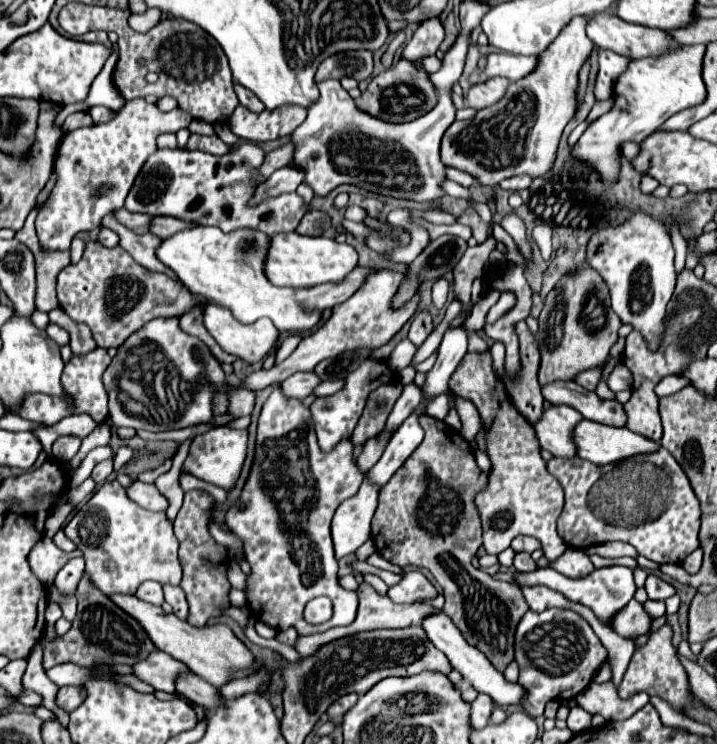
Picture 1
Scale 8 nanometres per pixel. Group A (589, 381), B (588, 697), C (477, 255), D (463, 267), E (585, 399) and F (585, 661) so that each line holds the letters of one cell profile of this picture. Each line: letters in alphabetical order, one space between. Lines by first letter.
A
B
C D
E
F

